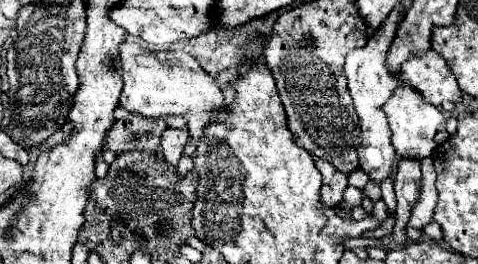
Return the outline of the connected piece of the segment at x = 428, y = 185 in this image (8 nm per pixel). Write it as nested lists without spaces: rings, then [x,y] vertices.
[[[431,157],[421,159],[421,171],[423,171],[423,177],[421,177],[421,197],[415,203],[411,219],[408,221],[409,226],[418,230],[422,230],[423,227],[433,220],[435,205],[437,205],[437,189],[435,189],[437,173],[435,173]]]

